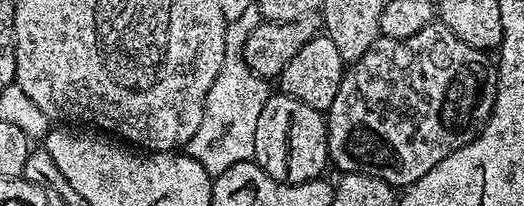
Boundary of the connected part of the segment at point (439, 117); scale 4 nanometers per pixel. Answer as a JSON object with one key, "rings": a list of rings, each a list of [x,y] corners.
{"rings":[[[439,22],[427,24],[418,34],[410,34],[410,38],[395,40],[379,36],[362,58],[351,61],[342,86],[338,86],[338,94],[328,107],[326,123],[331,167],[336,167],[340,174],[353,172],[382,178],[382,182],[396,190],[407,189],[409,184],[418,182],[418,178],[434,170],[442,158],[478,136],[491,118],[498,72],[488,58],[488,52],[480,52],[462,42],[462,38]]]}

